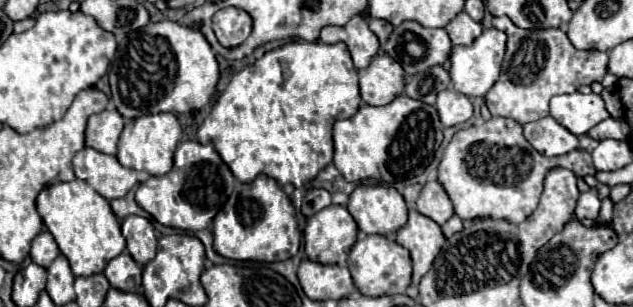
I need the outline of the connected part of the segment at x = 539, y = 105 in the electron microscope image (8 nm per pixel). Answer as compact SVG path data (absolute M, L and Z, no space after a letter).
M492 18L494 28L504 30L508 36L506 58L498 82L486 94L486 106L492 116L512 118L520 124L528 124L546 118L550 112L550 98L556 94L576 92L584 84L602 82L606 76L608 54L592 50L576 50L566 32L560 28L548 30L522 30L512 24L510 18Z

